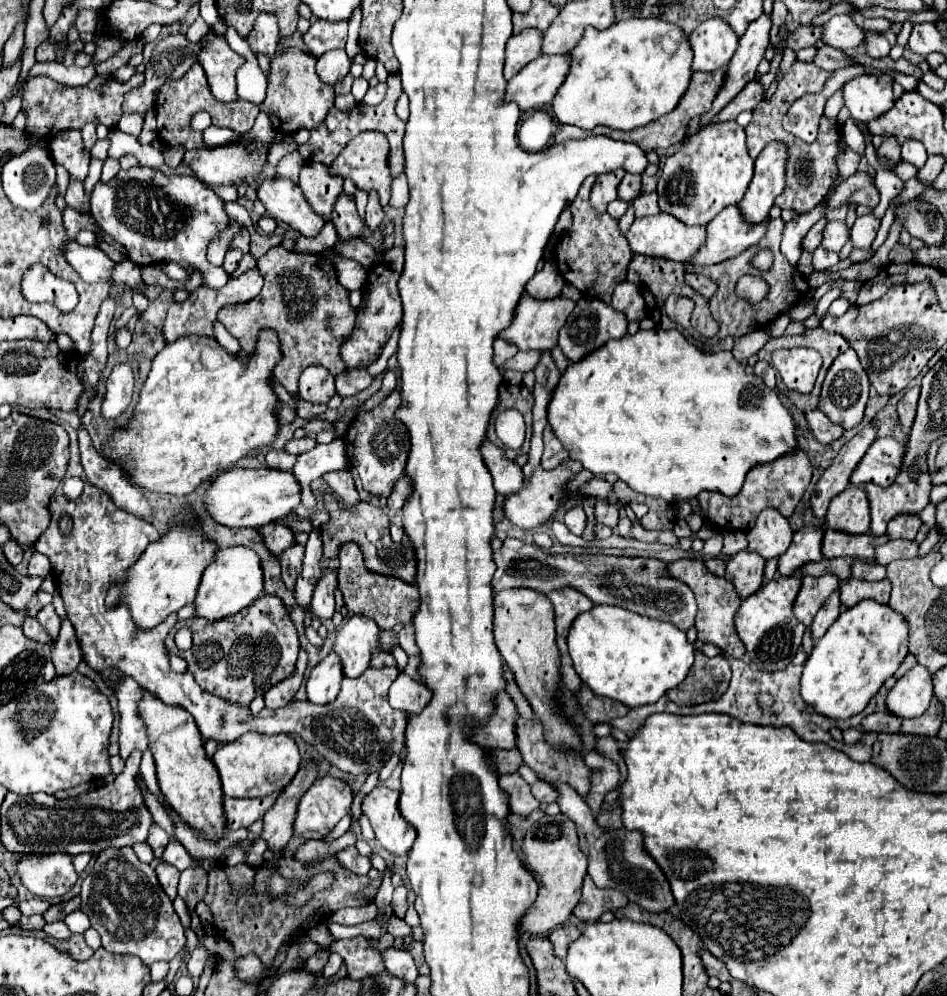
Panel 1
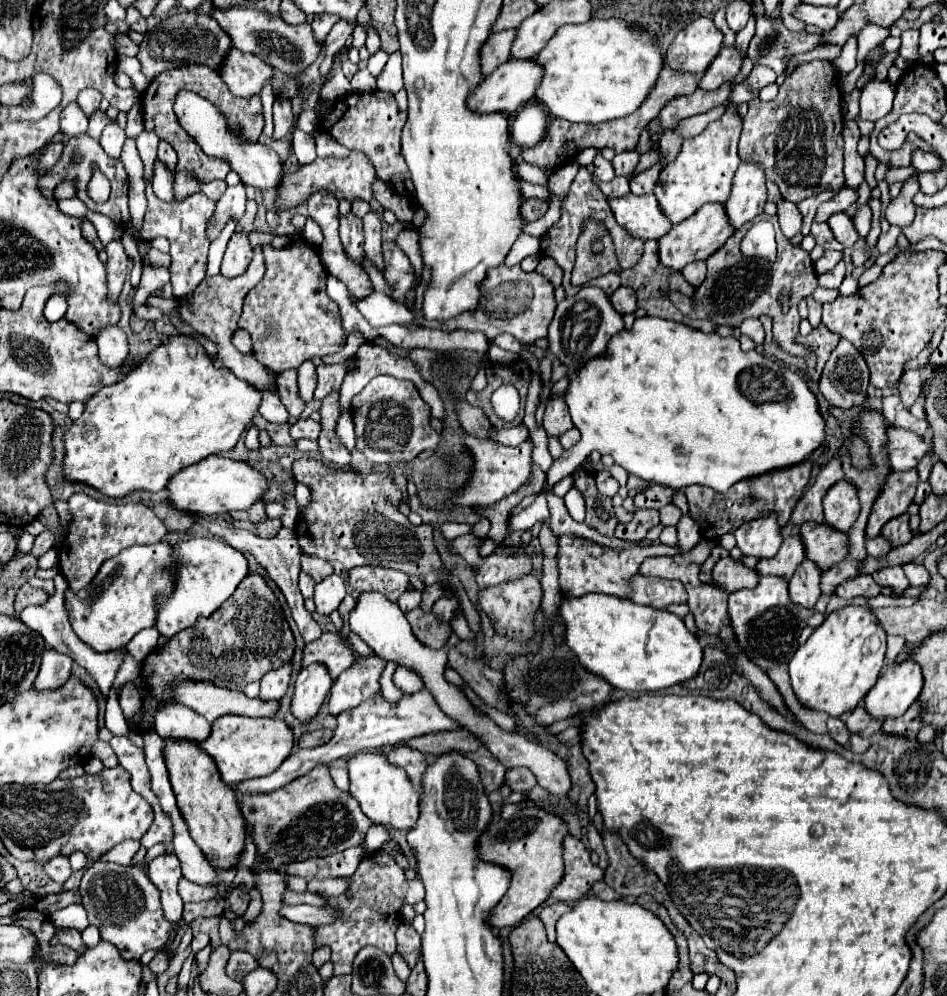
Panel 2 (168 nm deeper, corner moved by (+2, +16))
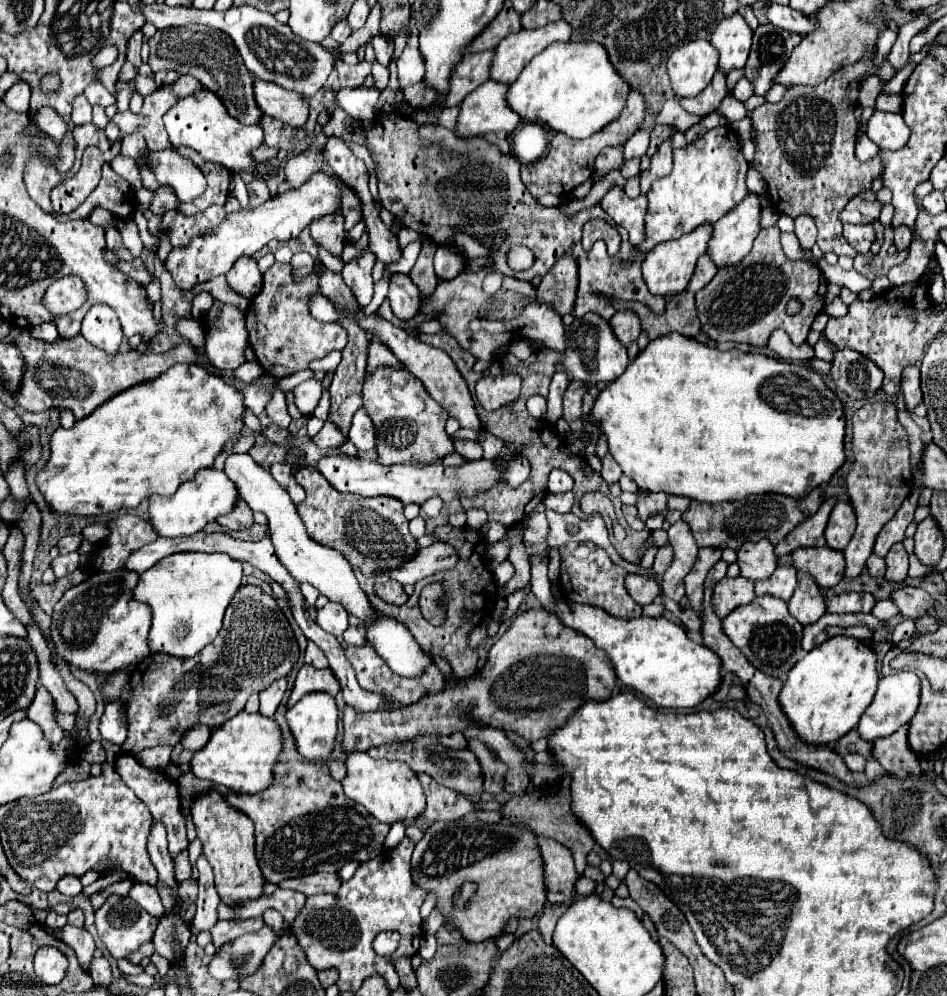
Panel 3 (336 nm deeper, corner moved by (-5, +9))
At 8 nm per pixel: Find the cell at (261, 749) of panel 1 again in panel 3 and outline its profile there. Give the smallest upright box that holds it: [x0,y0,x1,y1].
[191,711,283,793]

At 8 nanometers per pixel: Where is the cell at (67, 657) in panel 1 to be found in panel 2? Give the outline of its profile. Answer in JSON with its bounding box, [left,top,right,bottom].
[34,648,72,692]

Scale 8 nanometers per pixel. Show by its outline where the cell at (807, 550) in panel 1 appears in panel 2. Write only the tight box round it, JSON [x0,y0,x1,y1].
[756,536,806,580]

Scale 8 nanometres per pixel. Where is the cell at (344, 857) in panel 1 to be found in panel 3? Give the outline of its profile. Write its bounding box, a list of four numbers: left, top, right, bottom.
[279,873,341,895]

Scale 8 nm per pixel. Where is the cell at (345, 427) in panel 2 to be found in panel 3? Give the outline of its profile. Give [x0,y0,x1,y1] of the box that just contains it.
[347,409,375,451]

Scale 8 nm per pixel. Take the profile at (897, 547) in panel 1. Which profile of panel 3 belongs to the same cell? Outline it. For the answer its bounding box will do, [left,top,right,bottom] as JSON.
[867,555,885,577]

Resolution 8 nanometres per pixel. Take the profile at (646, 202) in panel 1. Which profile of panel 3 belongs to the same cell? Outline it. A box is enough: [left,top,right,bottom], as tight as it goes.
[641,141,673,195]

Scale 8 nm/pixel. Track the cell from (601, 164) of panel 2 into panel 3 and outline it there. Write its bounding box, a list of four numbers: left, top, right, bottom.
[595,147,623,173]

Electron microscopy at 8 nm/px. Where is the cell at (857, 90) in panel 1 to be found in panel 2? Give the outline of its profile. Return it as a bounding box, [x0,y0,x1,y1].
[860,80,894,122]

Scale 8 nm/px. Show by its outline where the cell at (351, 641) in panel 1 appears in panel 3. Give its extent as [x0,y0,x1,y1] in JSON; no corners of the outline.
[289,663,341,707]

